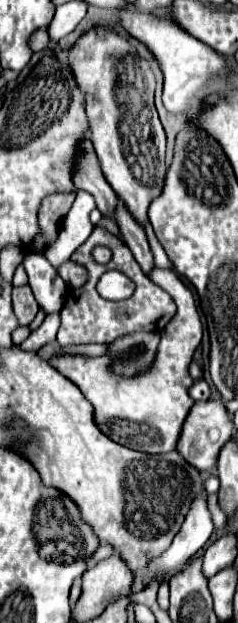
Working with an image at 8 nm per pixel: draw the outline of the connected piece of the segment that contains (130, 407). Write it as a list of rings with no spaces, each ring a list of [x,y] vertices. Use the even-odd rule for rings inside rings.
[[[153,267],[149,279],[173,297],[177,305],[177,315],[167,325],[167,331],[163,331],[157,357],[143,375],[113,377],[113,369],[109,369],[109,355],[101,357],[61,355],[53,357],[51,363],[59,373],[63,373],[81,389],[81,393],[95,409],[93,411],[95,425],[111,441],[143,453],[167,453],[175,451],[181,425],[195,403],[187,393],[189,387],[193,385],[193,379],[189,377],[189,363],[193,359],[195,349],[201,343],[203,329],[193,293],[173,269]]]

